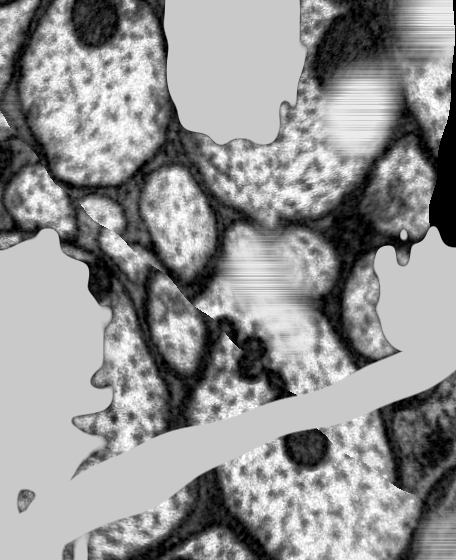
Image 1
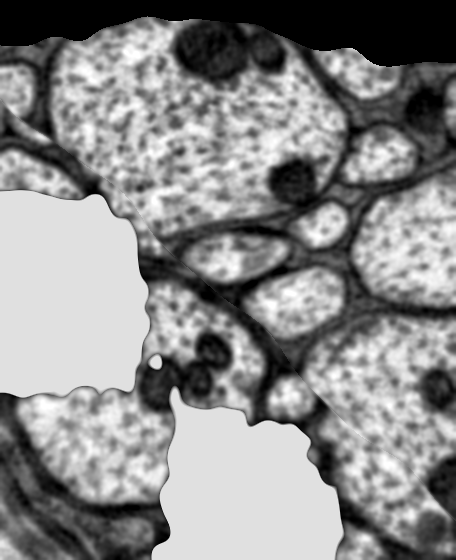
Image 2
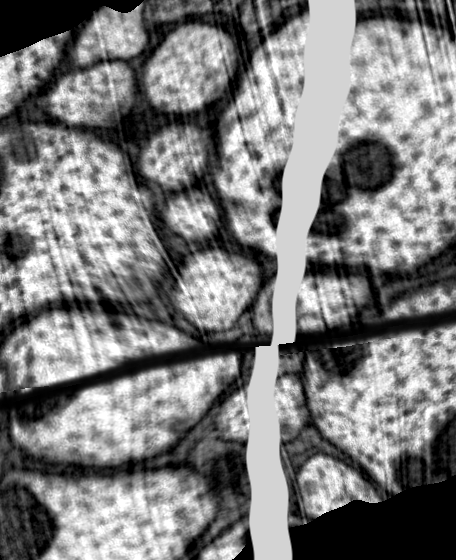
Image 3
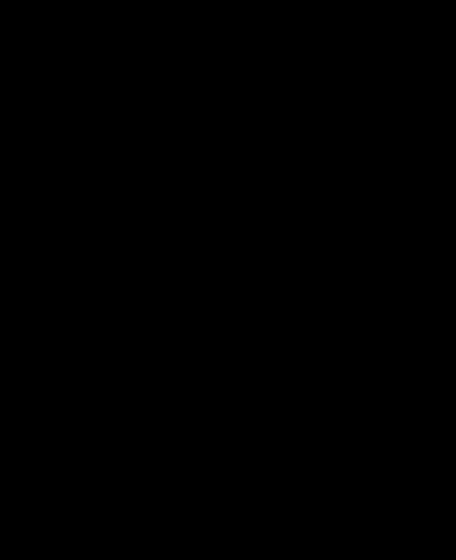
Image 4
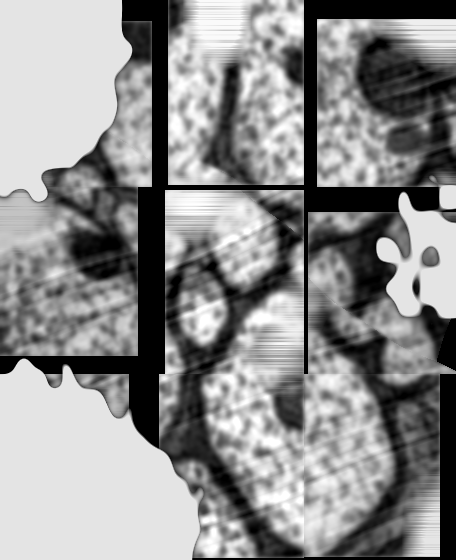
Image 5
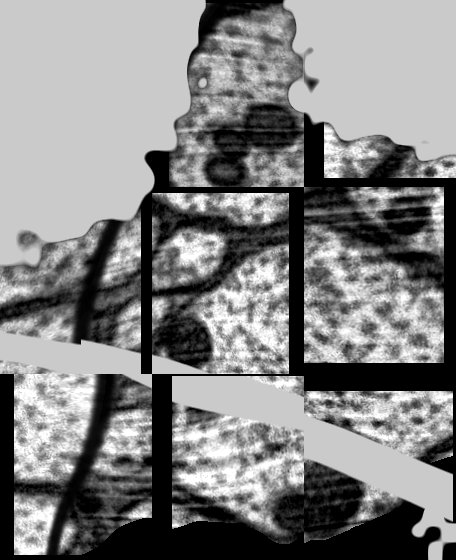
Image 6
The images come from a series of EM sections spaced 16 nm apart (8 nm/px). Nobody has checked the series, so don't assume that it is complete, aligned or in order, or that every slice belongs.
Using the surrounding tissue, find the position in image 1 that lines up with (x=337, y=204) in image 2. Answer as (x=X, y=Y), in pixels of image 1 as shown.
(x=101, y=235)

